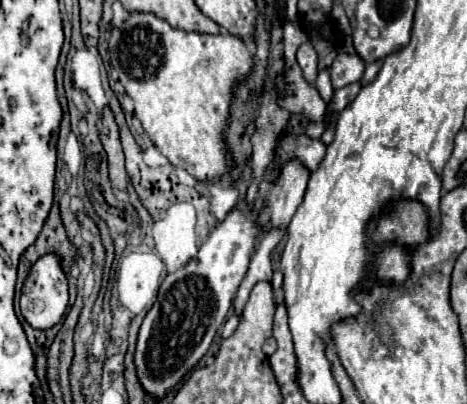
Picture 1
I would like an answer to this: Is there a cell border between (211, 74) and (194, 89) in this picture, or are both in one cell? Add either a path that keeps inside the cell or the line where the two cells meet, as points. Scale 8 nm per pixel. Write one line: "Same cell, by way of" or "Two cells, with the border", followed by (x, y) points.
Same cell, by way of (194, 88)

